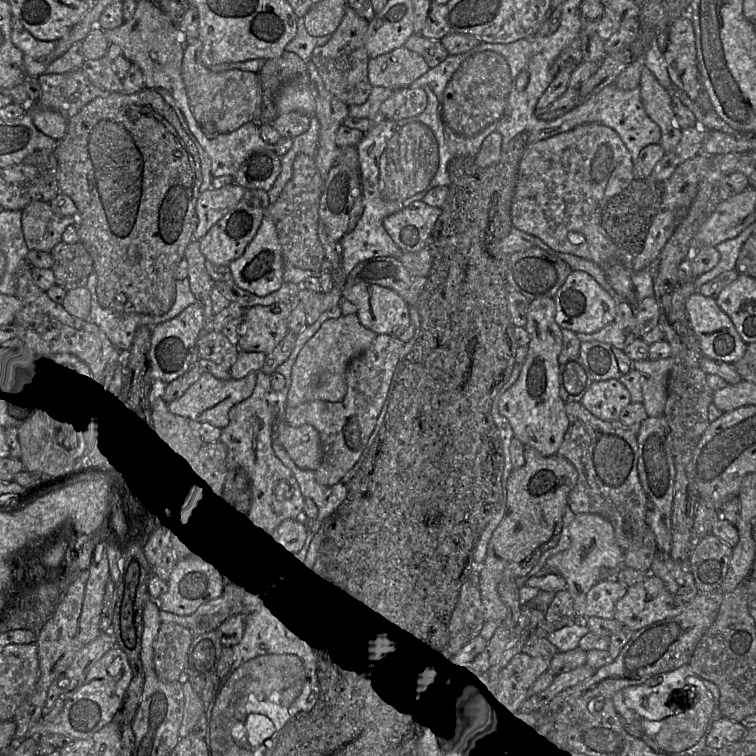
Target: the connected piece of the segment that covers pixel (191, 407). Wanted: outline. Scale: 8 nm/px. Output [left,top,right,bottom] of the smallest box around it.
[168,373,257,431]

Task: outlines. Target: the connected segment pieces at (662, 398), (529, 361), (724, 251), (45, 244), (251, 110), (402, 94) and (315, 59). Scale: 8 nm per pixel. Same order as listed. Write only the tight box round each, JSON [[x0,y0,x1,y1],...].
[[633,357,674,417],[498,298,568,456],[693,223,754,290],[22,202,77,253],[182,38,262,139],[380,87,428,120],[310,5,374,106]]

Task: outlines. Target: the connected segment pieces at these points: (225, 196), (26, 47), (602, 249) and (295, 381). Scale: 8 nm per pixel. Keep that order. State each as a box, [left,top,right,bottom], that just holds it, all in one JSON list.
[[193,182,248,242],[11,30,56,77],[511,123,639,307],[287,315,378,407]]

